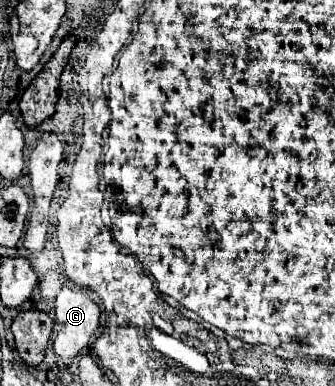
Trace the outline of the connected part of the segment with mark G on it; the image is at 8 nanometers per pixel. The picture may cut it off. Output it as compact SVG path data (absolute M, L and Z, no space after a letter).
M63 288L63 290L59 292L59 296L56 297L53 308L55 321L53 320L53 330L51 330L47 347L52 345L55 354L66 363L75 359L77 354L81 354L85 348L89 348L91 338L95 336L95 332L97 332L99 326L101 326L101 320L99 320L99 318L101 318L101 310L99 310L99 306L97 306L93 300L89 300L87 294L85 294L83 290L79 290L79 288Z

